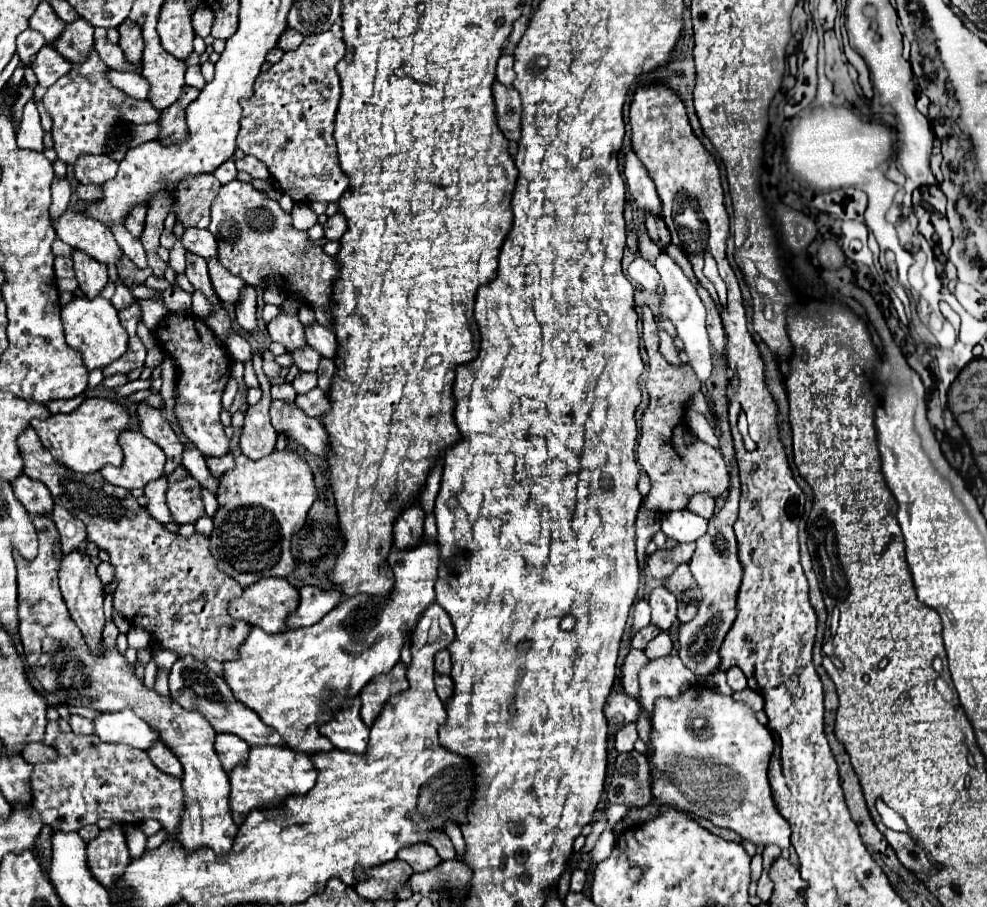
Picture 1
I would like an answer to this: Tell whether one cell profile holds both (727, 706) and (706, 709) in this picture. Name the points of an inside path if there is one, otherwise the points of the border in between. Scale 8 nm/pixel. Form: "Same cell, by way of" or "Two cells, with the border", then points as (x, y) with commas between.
Same cell, by way of (718, 714)

